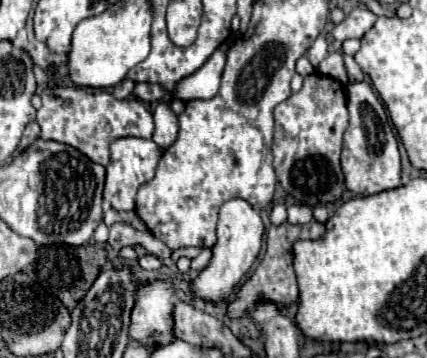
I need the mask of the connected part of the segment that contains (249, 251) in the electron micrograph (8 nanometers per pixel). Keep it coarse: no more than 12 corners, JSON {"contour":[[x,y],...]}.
{"contour":[[244,199],[220,207],[194,295],[224,301],[252,267],[264,223]]}

